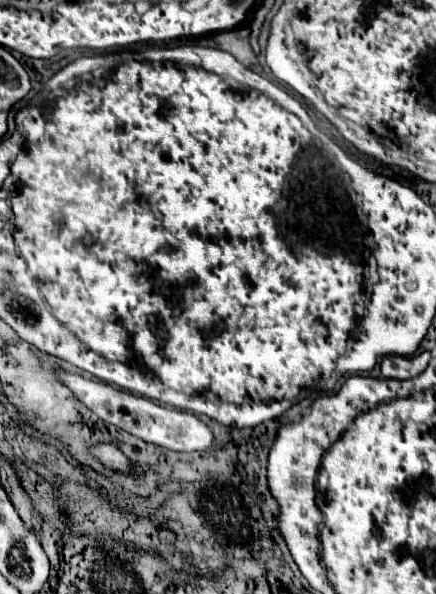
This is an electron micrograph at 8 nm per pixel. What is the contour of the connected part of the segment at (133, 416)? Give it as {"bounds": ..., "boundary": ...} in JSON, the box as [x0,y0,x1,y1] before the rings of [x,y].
{"bounds":[57,369,215,451],"boundary":[[[61,369],[57,371],[57,375],[75,393],[75,397],[81,399],[103,421],[121,427],[127,433],[131,433],[143,441],[149,441],[149,443],[155,443],[159,447],[167,447],[173,451],[205,451],[215,441],[211,427],[207,423],[203,423],[195,413],[181,411],[175,407],[163,407],[163,405],[153,403],[147,397],[133,395],[129,391],[117,389],[117,387],[103,383],[103,381],[89,381],[89,379],[83,379],[79,375],[65,373]]]}

